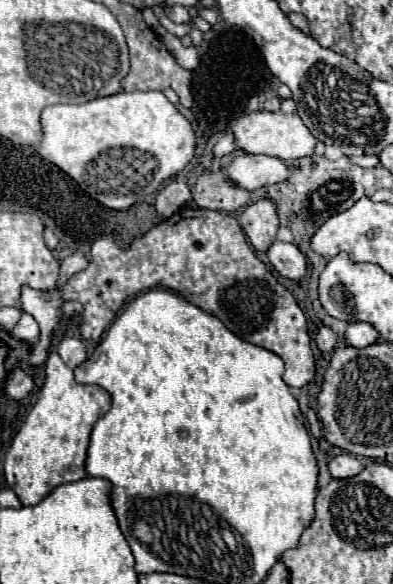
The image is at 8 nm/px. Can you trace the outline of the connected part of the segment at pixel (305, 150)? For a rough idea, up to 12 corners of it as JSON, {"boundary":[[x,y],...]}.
{"boundary":[[293,99],[229,127],[245,153],[311,157],[317,139]]}

